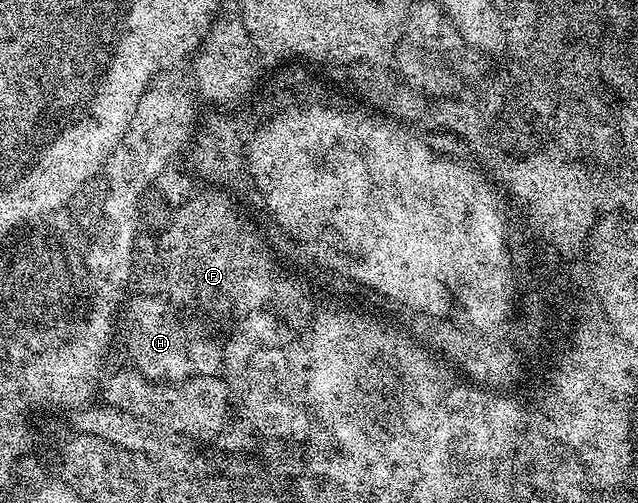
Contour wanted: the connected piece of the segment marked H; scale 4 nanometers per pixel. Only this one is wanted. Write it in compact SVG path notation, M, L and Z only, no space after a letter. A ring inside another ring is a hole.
M138 294L129 299L128 310L129 306L132 328L130 354L135 369L153 382L182 382L191 377L195 368L190 359L191 347L186 346L186 330L178 319L179 311L157 294Z

